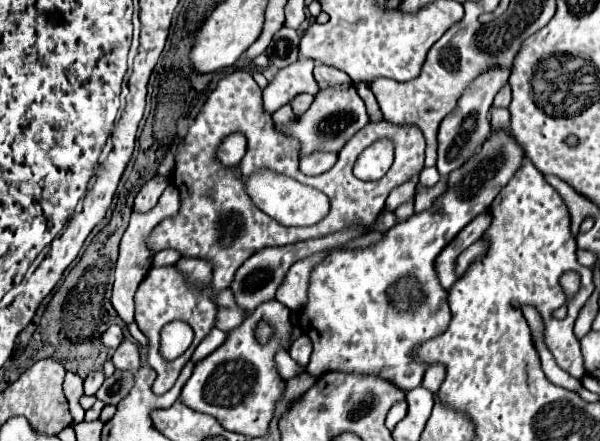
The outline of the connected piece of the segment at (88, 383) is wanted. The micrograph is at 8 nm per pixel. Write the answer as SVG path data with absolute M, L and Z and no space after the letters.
M95 371L95 373L89 373L87 375L87 379L85 379L85 395L95 395L97 393L97 389L101 387L101 383L103 383L103 379L105 379L105 375L103 373L99 373L99 371Z

